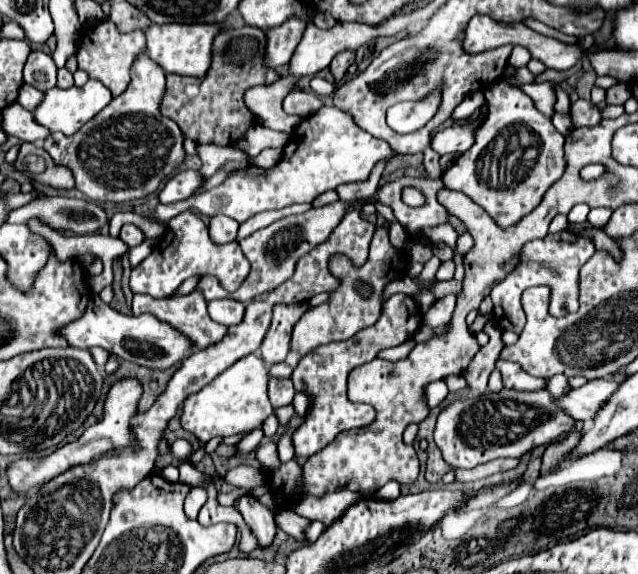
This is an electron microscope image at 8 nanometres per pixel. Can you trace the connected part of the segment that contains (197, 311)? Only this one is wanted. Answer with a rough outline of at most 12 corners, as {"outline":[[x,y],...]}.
{"outline":[[199,291],[155,299],[133,297],[133,315],[153,313],[185,331],[197,349],[211,347],[227,327],[209,317]]}

